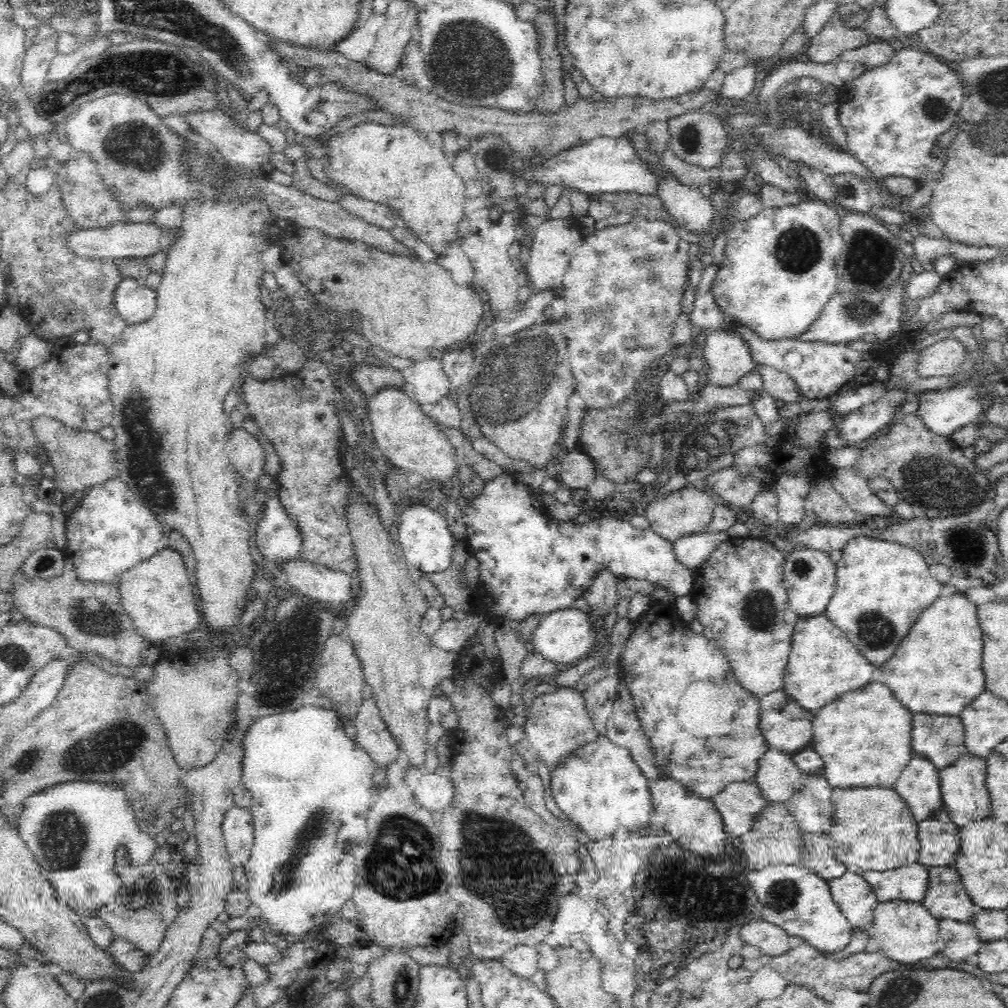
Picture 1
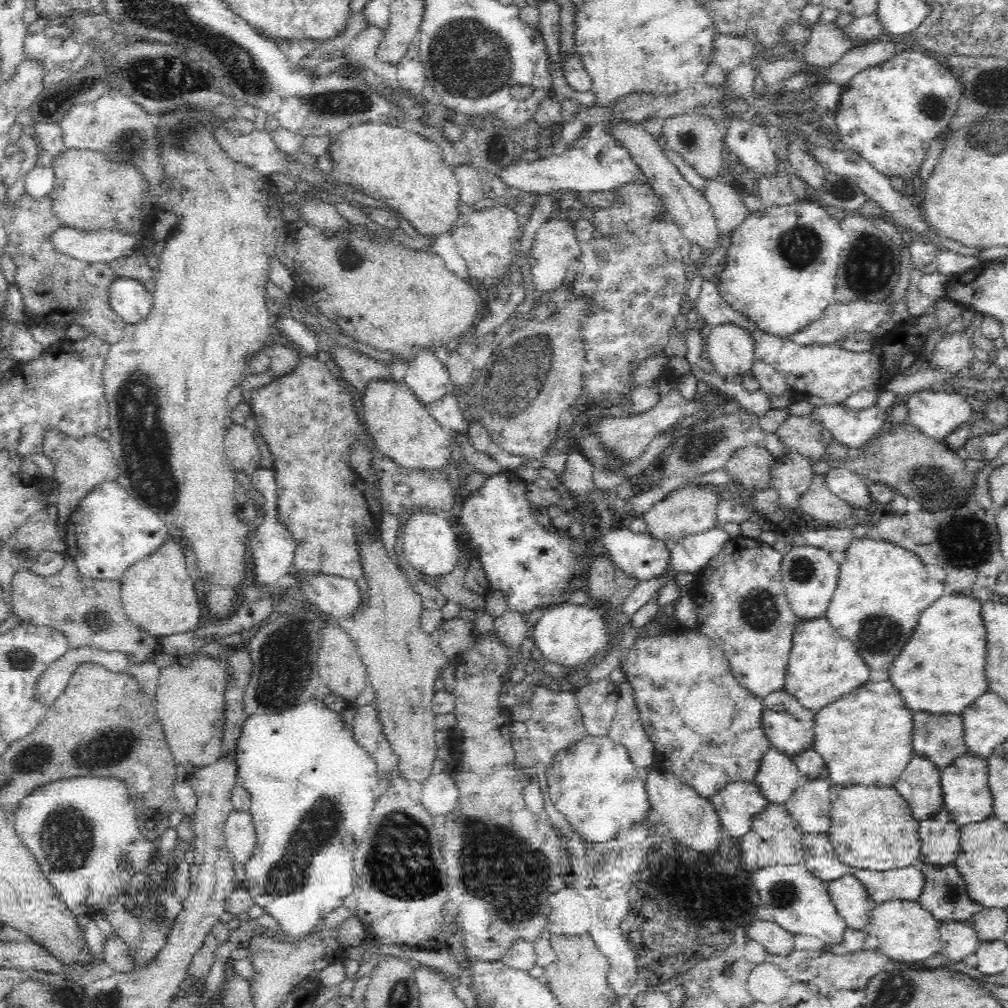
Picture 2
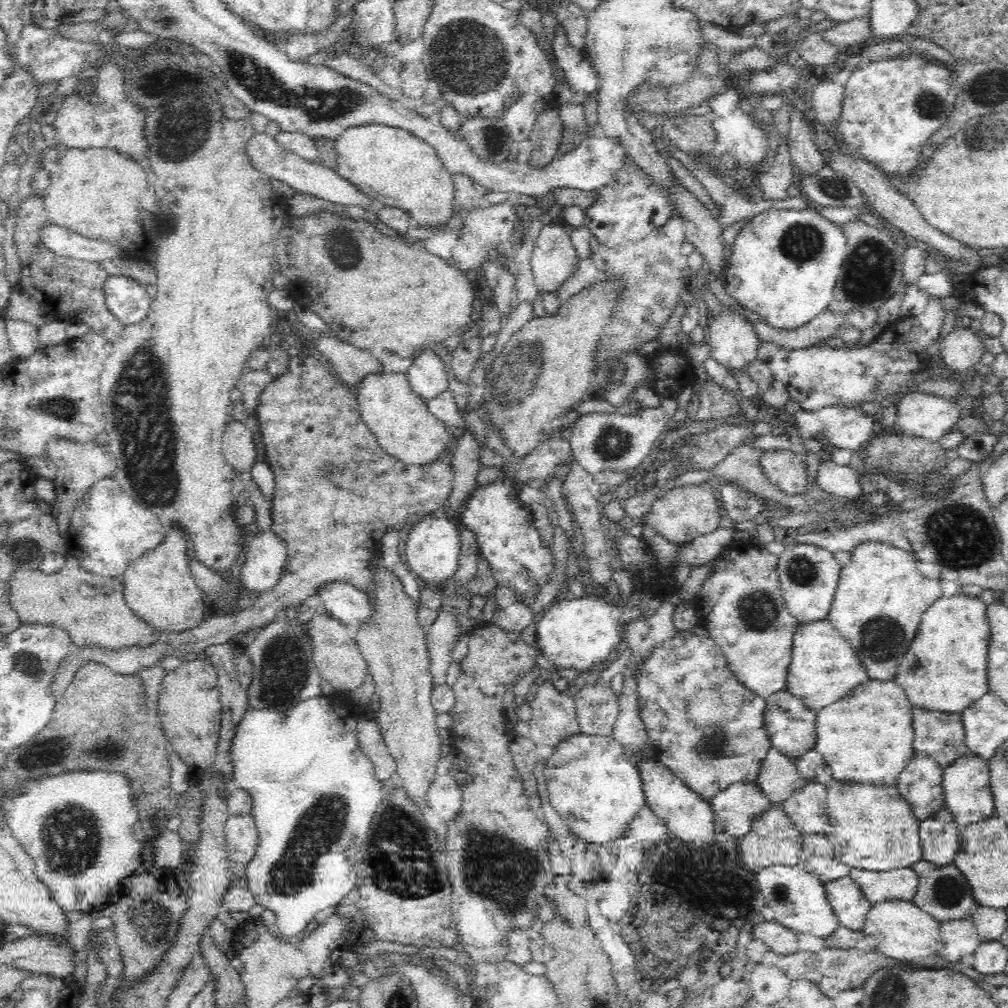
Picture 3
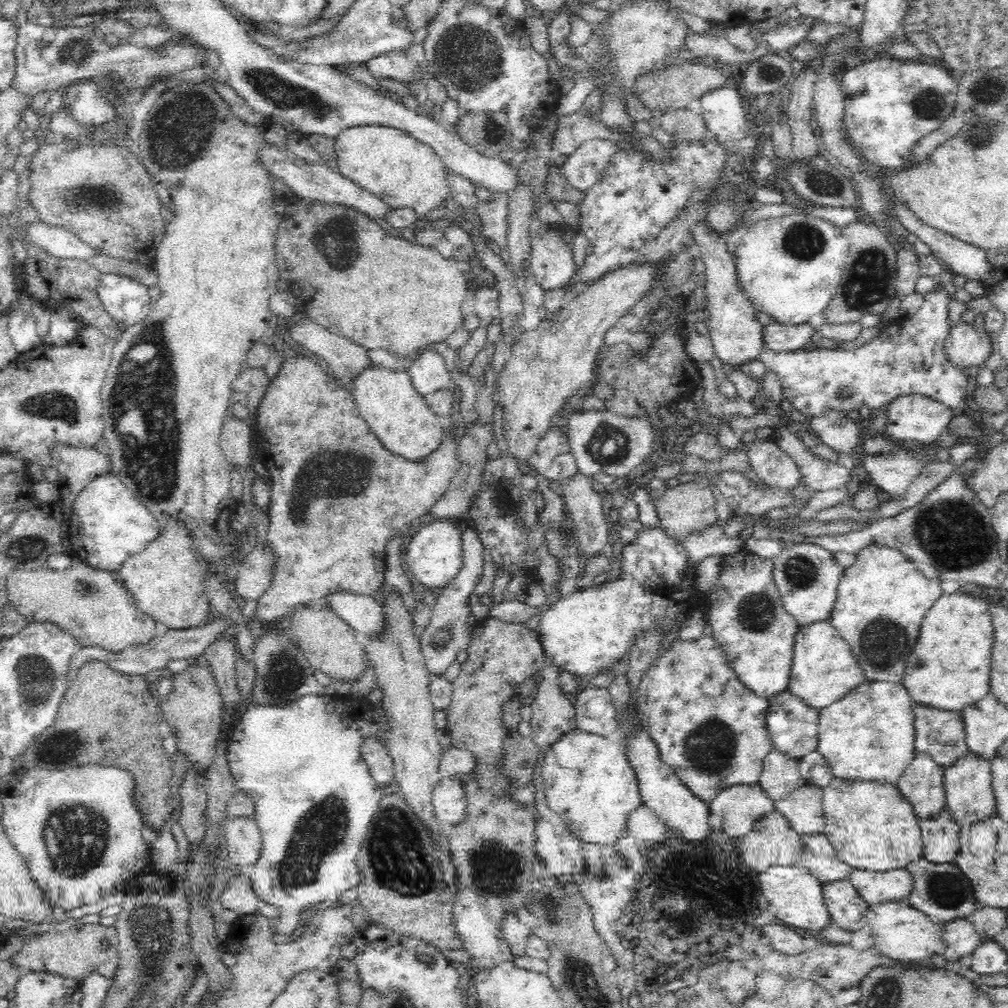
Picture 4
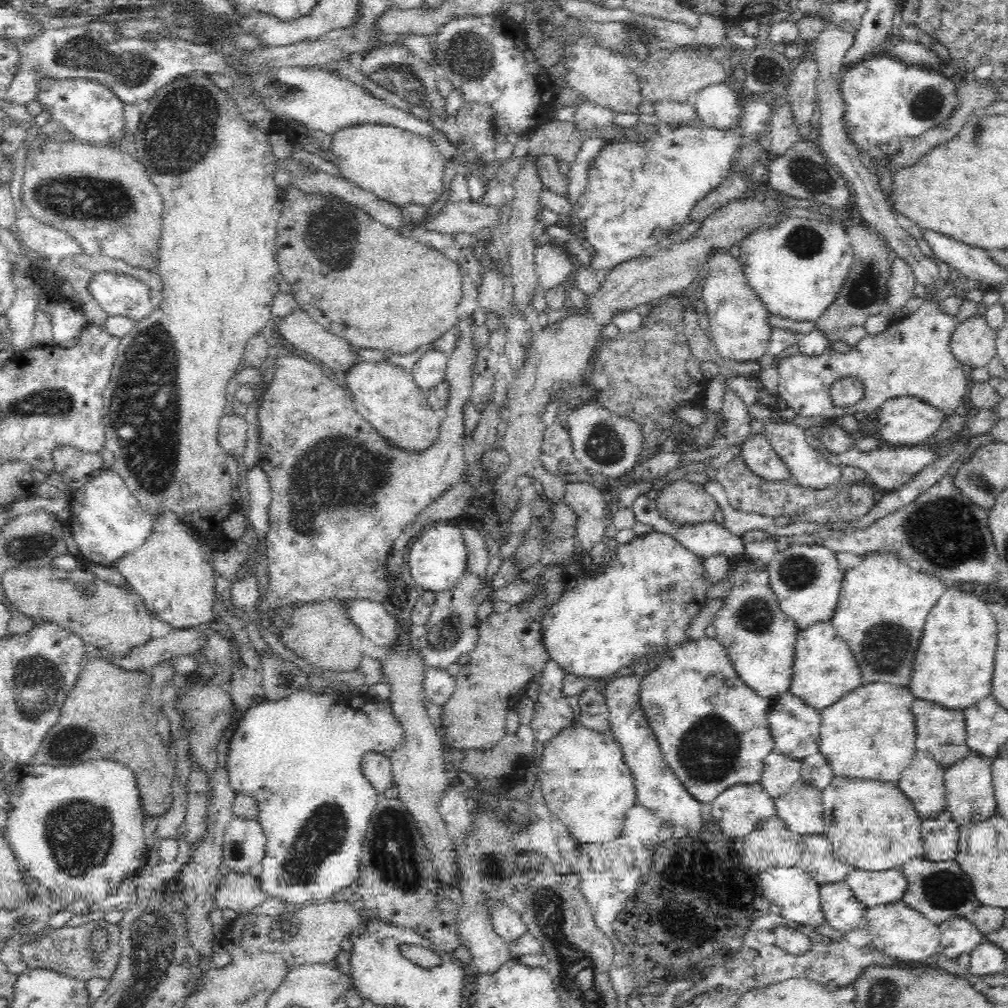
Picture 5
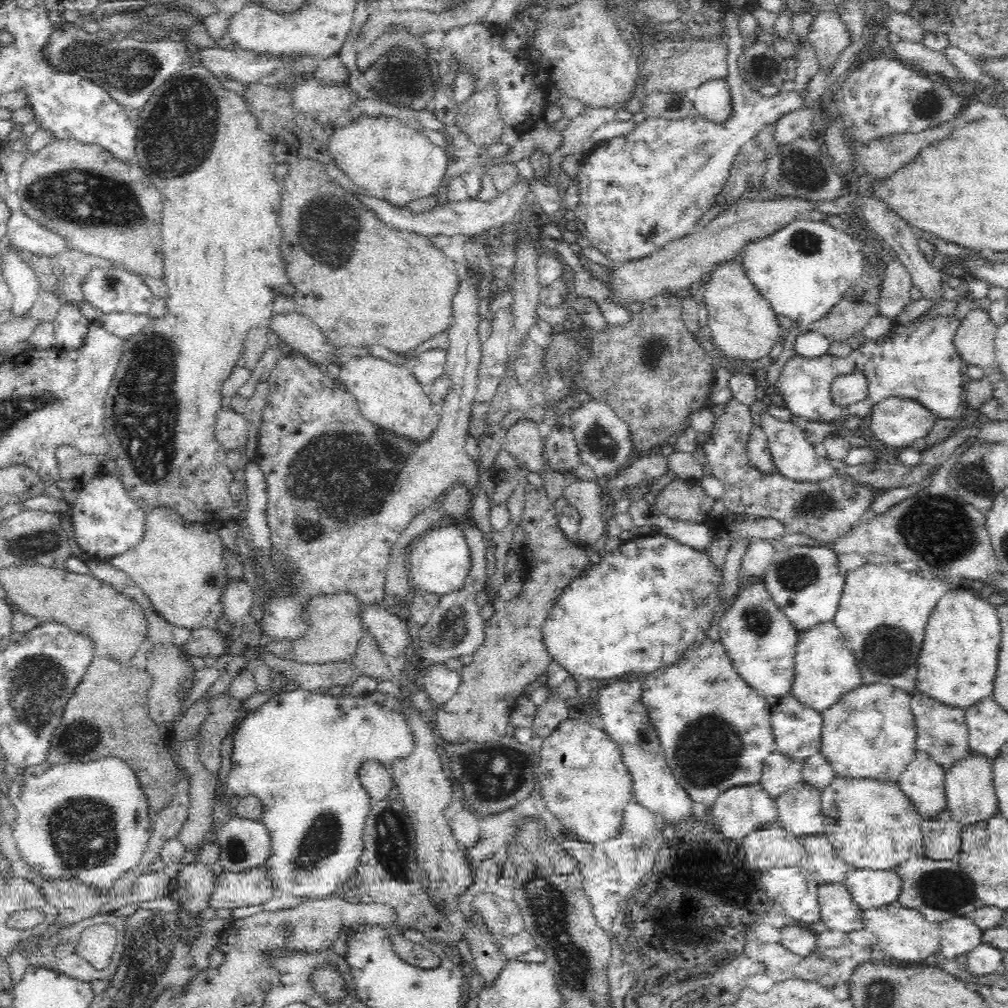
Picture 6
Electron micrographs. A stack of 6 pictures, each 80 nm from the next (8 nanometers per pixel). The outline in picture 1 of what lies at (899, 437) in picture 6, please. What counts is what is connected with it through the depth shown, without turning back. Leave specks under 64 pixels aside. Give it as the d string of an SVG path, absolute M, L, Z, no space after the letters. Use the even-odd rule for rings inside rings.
M961 382L947 389L928 390L928 392L918 394L918 415L924 419L924 423L935 433L941 435L951 435L964 428L966 424L973 422L980 423L984 414L984 404L980 402L980 386L975 383Z

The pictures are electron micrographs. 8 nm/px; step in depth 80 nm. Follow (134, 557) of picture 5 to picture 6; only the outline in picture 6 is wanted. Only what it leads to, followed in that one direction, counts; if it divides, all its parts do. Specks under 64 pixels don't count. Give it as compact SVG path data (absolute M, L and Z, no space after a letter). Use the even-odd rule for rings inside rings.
M167 506L156 508L146 520L142 542L109 562L133 580L166 622L189 630L196 629L208 618L210 608L221 602L222 588L231 582L226 564L222 564L224 545L218 529L186 521Z

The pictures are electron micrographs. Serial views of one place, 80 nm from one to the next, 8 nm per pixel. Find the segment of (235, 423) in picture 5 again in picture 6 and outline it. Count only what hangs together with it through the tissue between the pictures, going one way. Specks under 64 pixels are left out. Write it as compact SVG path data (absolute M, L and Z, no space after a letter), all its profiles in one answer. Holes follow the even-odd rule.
M228 407L220 408L216 418L216 438L222 448L241 452L248 438L248 421L243 414Z

